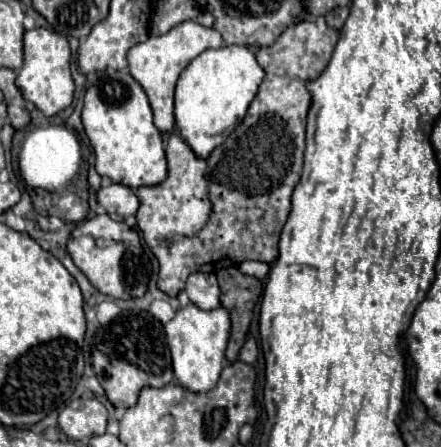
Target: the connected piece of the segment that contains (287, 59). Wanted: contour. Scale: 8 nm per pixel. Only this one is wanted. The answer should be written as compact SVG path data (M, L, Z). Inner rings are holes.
M321 16L317 22L295 22L287 26L275 44L259 48L255 56L267 72L263 84L243 122L207 160L195 156L177 132L171 134L165 150L169 162L167 180L137 190L141 200L137 224L145 242L159 258L159 288L165 294L177 296L191 272L217 272L223 268L221 260L225 266L245 260L267 264L277 260L277 240L289 216L293 188L303 170L305 118L311 104L305 80L323 72L337 40L339 30L329 28ZM177 240L183 244L179 252L173 246Z

